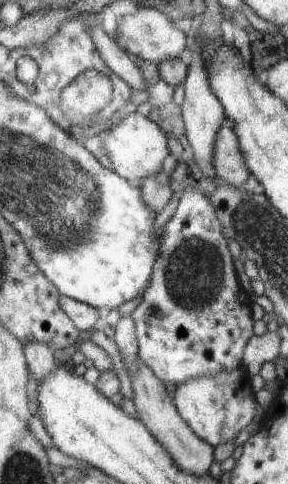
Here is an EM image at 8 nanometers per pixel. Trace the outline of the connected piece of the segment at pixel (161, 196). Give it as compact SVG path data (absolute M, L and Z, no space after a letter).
M171 160L170 164L166 165L166 171L136 184L142 191L145 202L149 204L150 211L153 211L155 216L165 209L174 196L175 192L171 187L171 175L175 169L175 164L176 162Z

